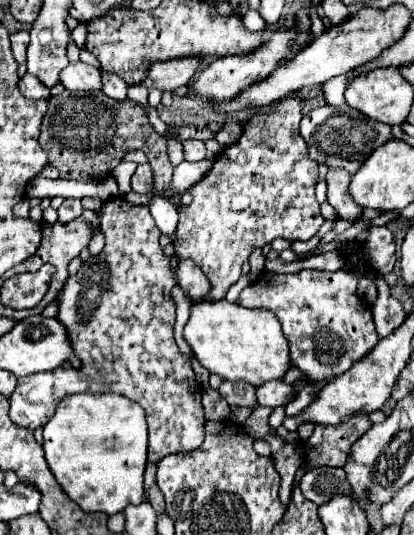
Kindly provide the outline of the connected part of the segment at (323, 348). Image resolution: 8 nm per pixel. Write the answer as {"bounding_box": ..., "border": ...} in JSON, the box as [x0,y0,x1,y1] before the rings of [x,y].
{"bounding_box":[238,270,380,382],"border":[[[300,270],[296,274],[264,272],[254,284],[242,290],[238,304],[274,312],[288,340],[292,366],[304,372],[308,380],[320,382],[344,374],[380,340],[374,330],[372,310],[358,298],[356,286],[356,274],[346,270]]]}

